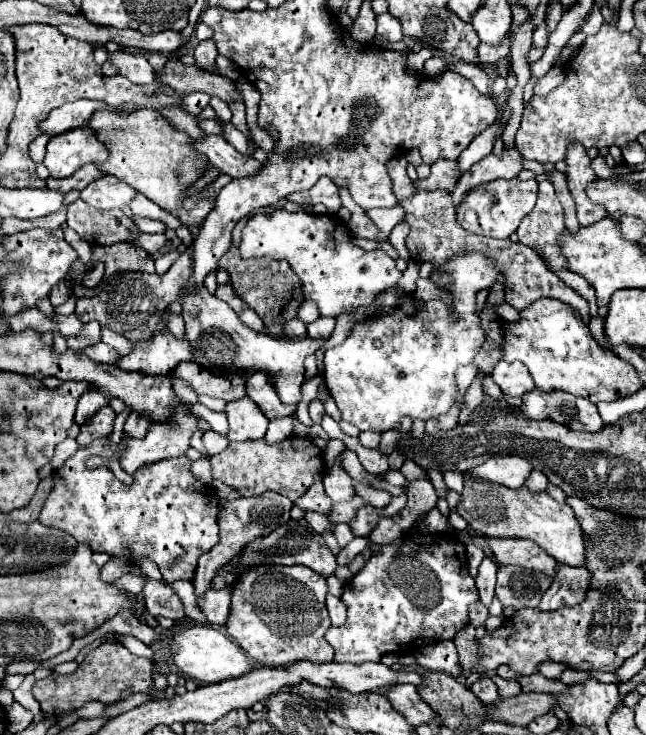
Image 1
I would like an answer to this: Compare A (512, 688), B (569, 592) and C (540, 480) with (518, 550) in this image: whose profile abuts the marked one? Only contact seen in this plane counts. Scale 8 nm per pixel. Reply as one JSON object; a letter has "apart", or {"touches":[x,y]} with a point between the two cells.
{"A":"apart","B":{"touches":[555,570]},"C":"apart"}

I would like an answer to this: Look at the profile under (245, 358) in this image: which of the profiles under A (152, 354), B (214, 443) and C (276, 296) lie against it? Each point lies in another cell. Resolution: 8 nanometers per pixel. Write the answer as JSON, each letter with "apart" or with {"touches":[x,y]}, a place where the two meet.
{"A":{"touches":[190,347]},"B":"apart","C":{"touches":[274,335]}}

